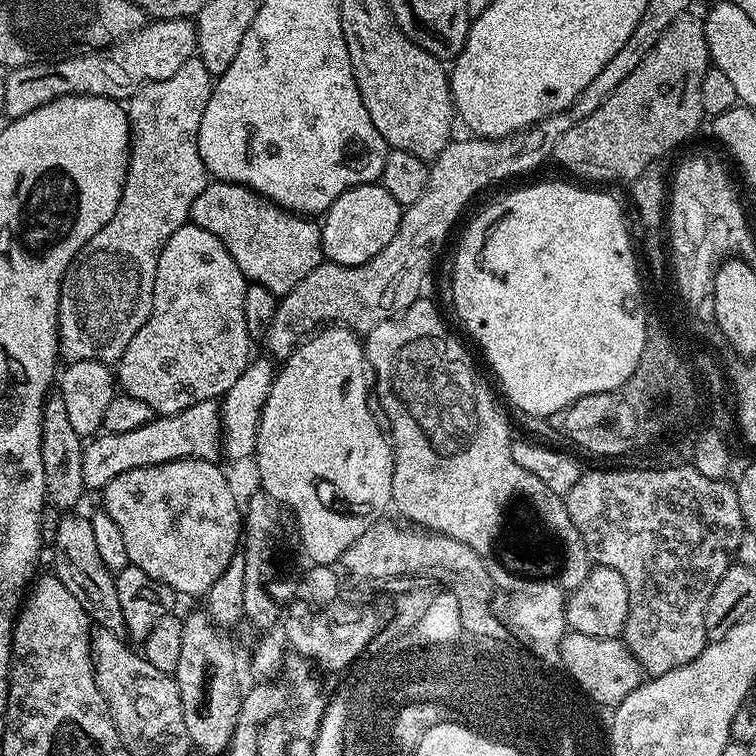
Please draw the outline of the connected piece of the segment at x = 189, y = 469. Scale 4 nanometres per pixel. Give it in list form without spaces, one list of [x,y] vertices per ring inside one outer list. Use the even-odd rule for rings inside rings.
[[[175,460],[118,474],[114,482],[102,489],[102,511],[110,514],[122,530],[129,565],[146,570],[150,578],[170,586],[181,597],[207,594],[210,586],[222,576],[222,570],[238,555],[242,544],[242,504],[236,501],[236,492],[220,466],[210,460]]]

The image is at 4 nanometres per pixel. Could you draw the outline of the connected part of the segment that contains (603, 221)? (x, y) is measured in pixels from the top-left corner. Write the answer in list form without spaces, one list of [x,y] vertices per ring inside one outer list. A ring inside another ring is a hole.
[[[528,184],[525,188],[516,188],[513,192],[498,197],[493,204],[486,205],[469,222],[468,229],[456,248],[456,261],[452,264],[452,304],[456,307],[465,330],[480,343],[480,348],[484,351],[493,374],[500,379],[509,402],[528,416],[549,418],[556,411],[571,407],[578,399],[620,388],[634,374],[643,346],[646,345],[645,304],[636,265],[636,252],[628,237],[628,228],[624,225],[624,212],[614,197],[607,196],[604,192],[579,188],[576,184]]]

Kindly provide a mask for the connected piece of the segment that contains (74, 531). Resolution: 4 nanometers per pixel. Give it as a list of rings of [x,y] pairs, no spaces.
[[[61,515],[58,522],[58,534],[54,538],[56,551],[55,575],[59,576],[62,586],[66,586],[82,602],[82,610],[86,610],[89,621],[96,628],[110,630],[110,634],[124,638],[128,636],[126,622],[122,618],[122,605],[118,603],[118,586],[115,575],[106,568],[98,554],[97,543],[94,542],[93,527],[87,515]]]

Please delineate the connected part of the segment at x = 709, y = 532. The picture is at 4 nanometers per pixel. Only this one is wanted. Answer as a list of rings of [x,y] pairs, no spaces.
[[[691,466],[596,468],[593,472],[581,471],[578,482],[570,486],[567,496],[564,497],[564,505],[570,514],[570,522],[574,522],[578,534],[582,534],[582,542],[586,542],[588,555],[597,565],[618,570],[618,574],[622,574],[622,582],[626,582],[626,590],[630,594],[630,606],[626,614],[626,626],[622,639],[630,650],[630,654],[638,658],[638,662],[644,667],[649,677],[661,676],[678,666],[686,666],[686,662],[694,662],[694,658],[698,658],[698,654],[702,654],[704,647],[710,643],[706,630],[706,606],[710,602],[710,594],[714,594],[714,586],[718,586],[718,578],[722,578],[722,574],[726,574],[726,570],[734,563],[739,539],[746,531],[738,494],[735,487],[728,483],[727,479],[706,478],[706,474],[698,474],[698,470]]]

